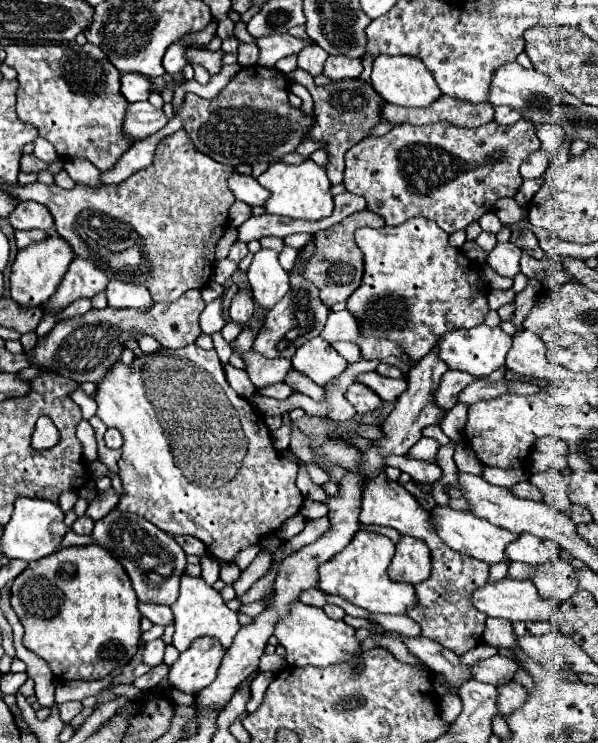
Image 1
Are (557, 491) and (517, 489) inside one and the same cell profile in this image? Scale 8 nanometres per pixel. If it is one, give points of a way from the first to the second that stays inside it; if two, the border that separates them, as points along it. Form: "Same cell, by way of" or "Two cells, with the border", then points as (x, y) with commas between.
Two cells, with the border (529, 480), (535, 487), (537, 487), (537, 489), (540, 489), (545, 494), (544, 500)

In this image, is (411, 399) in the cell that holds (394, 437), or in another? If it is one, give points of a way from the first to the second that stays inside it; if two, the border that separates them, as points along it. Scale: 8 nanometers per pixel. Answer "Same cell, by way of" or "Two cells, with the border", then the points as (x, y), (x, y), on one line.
Same cell, by way of (410, 417)

